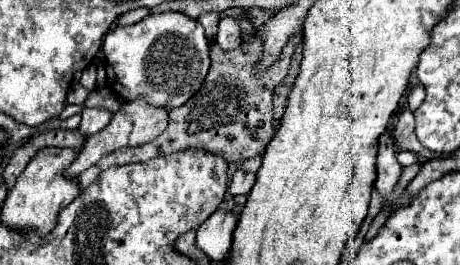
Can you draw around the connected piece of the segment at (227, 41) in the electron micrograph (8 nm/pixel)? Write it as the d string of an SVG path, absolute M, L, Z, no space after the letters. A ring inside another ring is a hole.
M226 17L226 19L220 21L216 43L222 49L236 49L240 45L240 27L234 21L234 17Z

